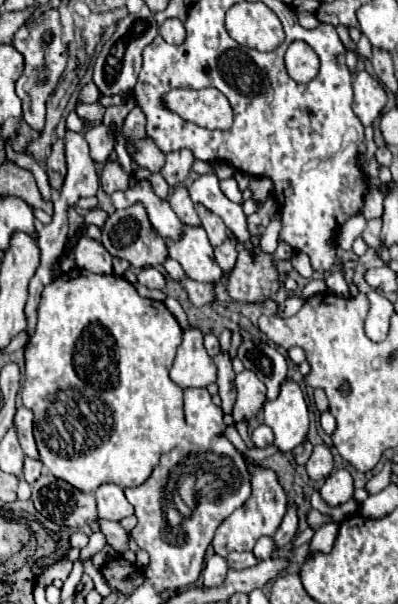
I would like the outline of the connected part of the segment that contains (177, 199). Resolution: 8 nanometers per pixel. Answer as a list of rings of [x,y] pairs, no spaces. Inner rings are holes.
[[[178,185],[174,189],[174,193],[168,197],[168,203],[170,203],[170,207],[174,209],[174,213],[180,217],[180,221],[184,225],[194,225],[194,227],[200,225],[200,217],[196,213],[194,203],[192,203],[192,199],[188,195],[188,189],[184,185]]]

